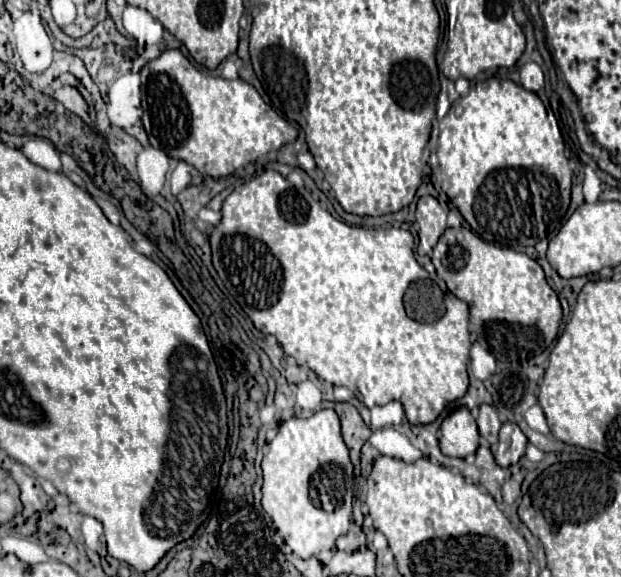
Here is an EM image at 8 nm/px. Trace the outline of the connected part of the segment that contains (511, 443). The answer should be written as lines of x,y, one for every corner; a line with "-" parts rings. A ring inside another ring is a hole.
507,422
501,426
499,432
499,448
495,452
495,462
501,468
513,466
525,456
525,448
527,448
527,438
521,432
521,428
517,424

